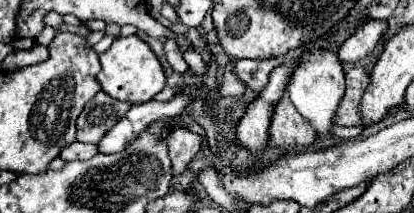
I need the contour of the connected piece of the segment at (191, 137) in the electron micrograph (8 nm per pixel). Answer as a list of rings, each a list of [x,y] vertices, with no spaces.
[[[175,128],[171,134],[167,134],[167,146],[173,178],[179,178],[183,172],[187,172],[189,162],[201,150],[201,136],[185,128]]]

